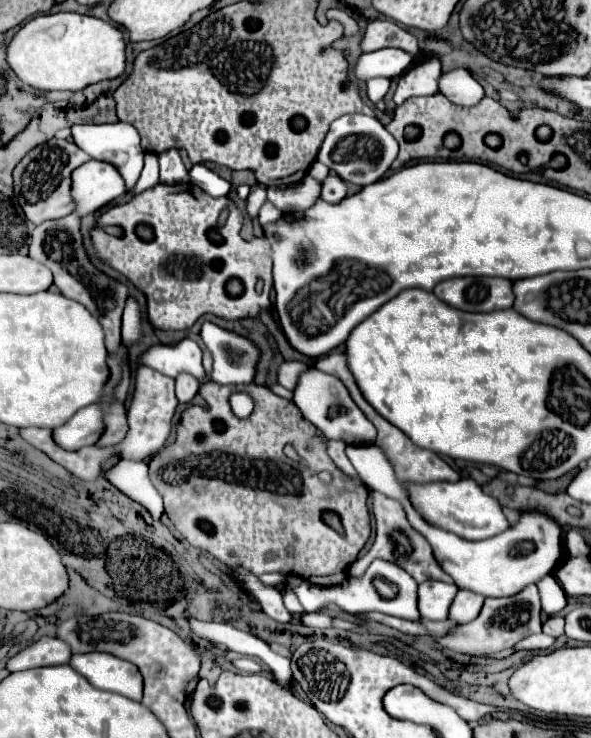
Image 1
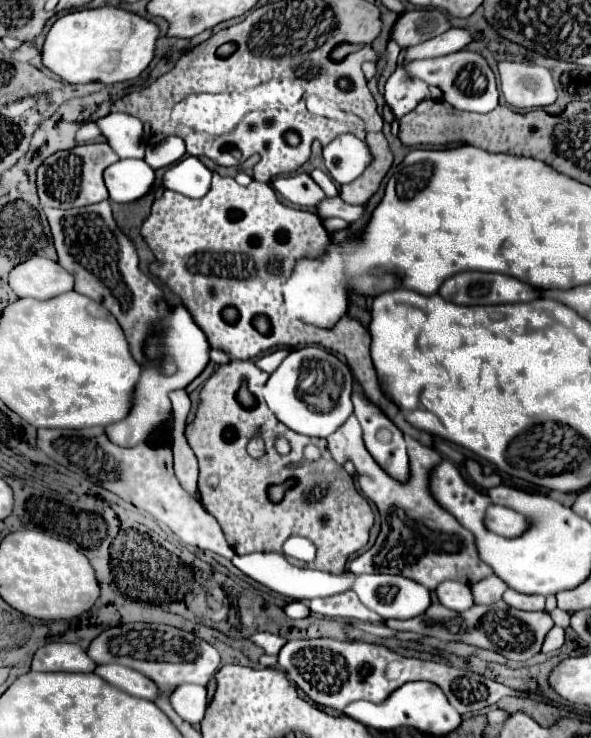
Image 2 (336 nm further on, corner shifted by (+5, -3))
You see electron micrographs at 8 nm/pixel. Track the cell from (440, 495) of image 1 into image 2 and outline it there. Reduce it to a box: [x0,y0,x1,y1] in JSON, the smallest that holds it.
[486,504,530,538]

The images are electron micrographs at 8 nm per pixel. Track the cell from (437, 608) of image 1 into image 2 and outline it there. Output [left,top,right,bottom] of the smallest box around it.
[436,580,474,612]

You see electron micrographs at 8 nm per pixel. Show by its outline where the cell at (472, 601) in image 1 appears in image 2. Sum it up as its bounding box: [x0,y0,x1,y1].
[472,576,508,604]

